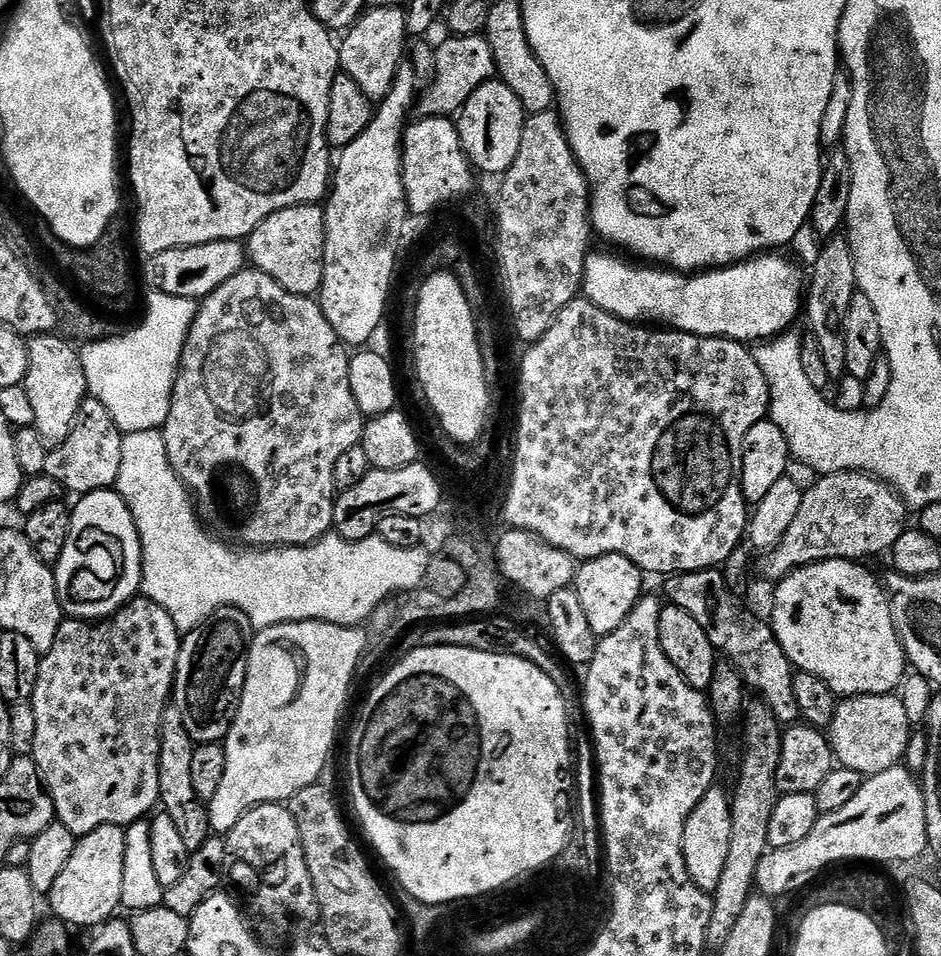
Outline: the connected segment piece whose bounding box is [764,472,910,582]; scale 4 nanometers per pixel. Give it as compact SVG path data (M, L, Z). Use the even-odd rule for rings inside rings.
M835 472L829 476L821 475L817 480L820 481L812 489L809 487L805 491L802 507L798 509L798 518L794 518L790 530L782 534L778 546L765 555L768 557L764 560L764 576L772 580L771 582L779 582L789 576L795 568L817 564L819 560L867 561L867 556L876 556L879 552L887 553L891 550L894 542L898 542L898 538L906 530L909 509L897 496L896 491L883 480L877 480L867 472Z

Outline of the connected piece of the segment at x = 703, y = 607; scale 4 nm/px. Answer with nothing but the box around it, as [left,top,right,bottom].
[663,568,800,726]

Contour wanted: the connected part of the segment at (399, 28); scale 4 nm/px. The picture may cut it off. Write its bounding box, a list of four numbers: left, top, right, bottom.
[338,7,410,102]

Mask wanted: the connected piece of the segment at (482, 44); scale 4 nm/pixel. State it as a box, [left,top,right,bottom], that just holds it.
[418,34,496,117]

